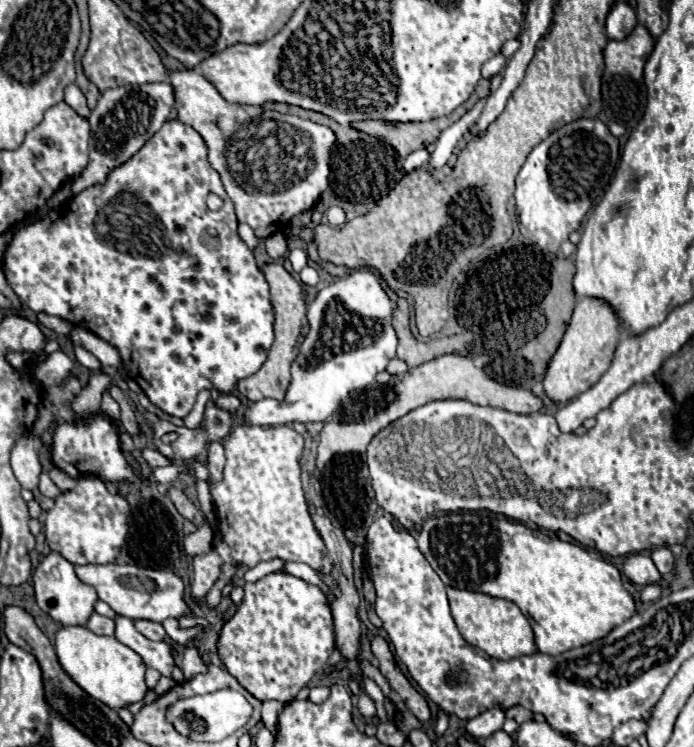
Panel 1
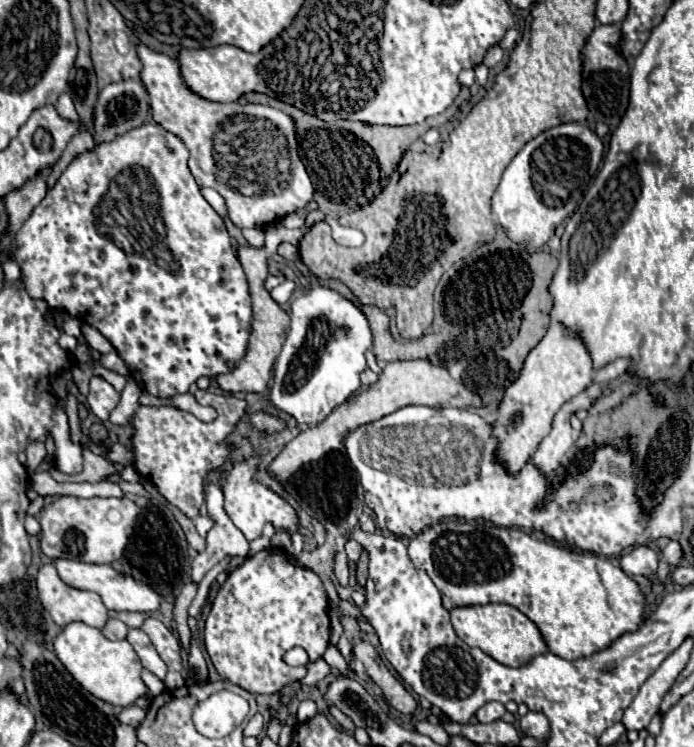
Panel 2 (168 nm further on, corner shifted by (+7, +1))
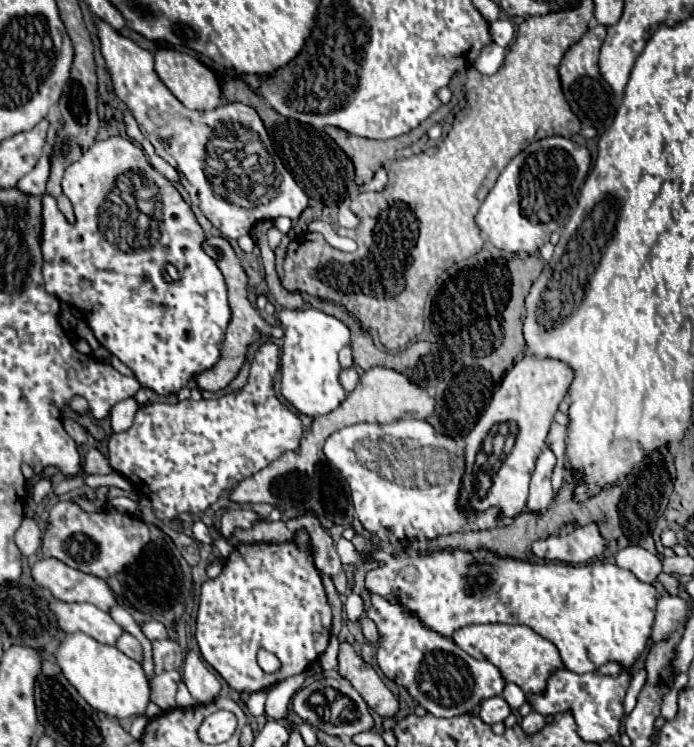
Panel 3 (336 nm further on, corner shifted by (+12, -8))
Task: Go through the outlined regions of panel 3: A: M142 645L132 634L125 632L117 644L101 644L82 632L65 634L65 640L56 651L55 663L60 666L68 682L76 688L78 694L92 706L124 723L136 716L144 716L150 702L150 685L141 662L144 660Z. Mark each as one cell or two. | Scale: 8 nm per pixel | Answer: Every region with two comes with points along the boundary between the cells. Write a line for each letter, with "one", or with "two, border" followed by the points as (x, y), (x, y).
A: two, border (115, 644), (129, 657), (140, 663)

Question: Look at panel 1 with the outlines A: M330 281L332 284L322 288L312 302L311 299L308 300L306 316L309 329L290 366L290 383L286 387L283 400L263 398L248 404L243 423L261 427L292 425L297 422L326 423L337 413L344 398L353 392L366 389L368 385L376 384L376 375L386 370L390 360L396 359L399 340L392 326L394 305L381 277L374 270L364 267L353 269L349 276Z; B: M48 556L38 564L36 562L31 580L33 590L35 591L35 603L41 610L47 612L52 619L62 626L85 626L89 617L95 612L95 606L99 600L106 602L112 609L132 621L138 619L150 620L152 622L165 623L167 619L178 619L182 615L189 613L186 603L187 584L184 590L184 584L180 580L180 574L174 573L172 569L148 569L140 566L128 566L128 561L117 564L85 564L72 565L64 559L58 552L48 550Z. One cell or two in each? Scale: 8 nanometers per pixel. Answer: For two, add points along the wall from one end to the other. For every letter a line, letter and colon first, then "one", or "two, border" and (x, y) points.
A: one
B: two, border (75, 565), (73, 567), (75, 574), (95, 589), (99, 599)

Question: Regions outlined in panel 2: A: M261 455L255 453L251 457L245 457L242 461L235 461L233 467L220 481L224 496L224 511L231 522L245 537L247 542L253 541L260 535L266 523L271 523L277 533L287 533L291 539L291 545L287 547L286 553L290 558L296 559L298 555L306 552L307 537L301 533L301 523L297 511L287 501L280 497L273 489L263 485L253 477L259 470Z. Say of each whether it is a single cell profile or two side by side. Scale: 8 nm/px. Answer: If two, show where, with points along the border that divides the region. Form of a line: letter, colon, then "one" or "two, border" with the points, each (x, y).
A: one

